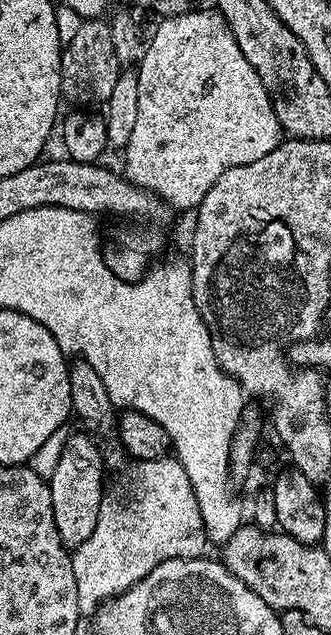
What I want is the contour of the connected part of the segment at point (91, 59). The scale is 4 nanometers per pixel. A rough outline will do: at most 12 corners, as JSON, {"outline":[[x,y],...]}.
{"outline":[[83,20],[62,45],[61,96],[102,105],[121,65],[110,23]]}

